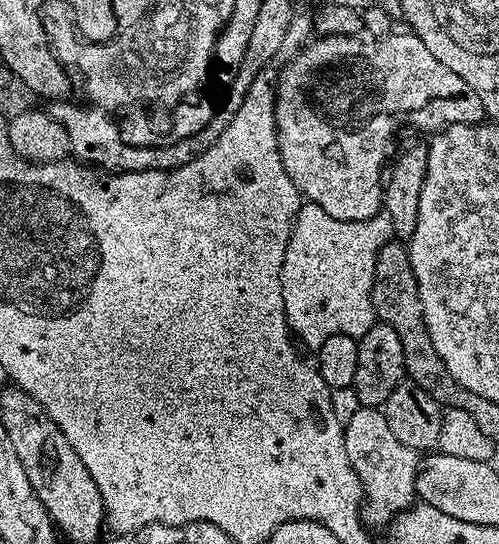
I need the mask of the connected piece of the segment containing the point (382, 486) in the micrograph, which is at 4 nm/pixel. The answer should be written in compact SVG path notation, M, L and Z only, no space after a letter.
M359 408L356 411L343 426L346 455L362 486L366 517L368 514L373 521L387 524L393 516L410 510L416 501L417 495L414 489L409 488L409 480L416 477L417 454L389 432L382 409Z

